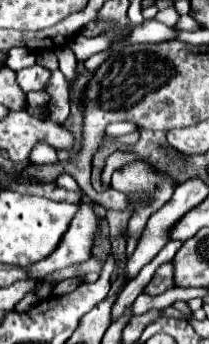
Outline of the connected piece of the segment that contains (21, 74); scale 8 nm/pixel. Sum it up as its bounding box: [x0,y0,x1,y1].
[16,64,51,92]

